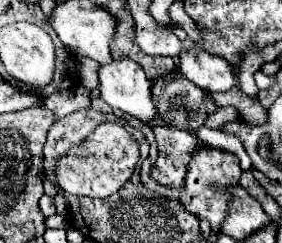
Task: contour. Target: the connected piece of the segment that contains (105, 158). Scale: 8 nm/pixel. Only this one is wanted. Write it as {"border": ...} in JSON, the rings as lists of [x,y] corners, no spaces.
{"border":[[[100,123],[88,139],[71,148],[63,157],[63,165],[58,165],[58,183],[62,189],[74,195],[88,197],[108,197],[114,195],[132,175],[134,165],[140,159],[138,141],[118,123]]]}

